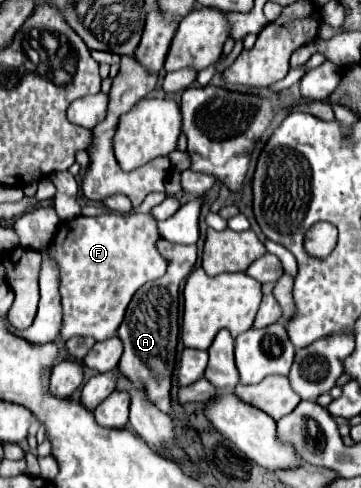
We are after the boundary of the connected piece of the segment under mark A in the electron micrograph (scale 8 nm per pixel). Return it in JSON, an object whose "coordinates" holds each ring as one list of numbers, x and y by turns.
{"coordinates":[[160,238,156,242,158,252,166,258,168,270,162,278,144,284,130,300,124,322,118,328,118,336,124,344,120,358,120,370,136,386,148,392,148,398,162,410,170,412,170,380,176,366,176,342,178,342,178,288,188,278,196,262,196,246,182,246]]}

